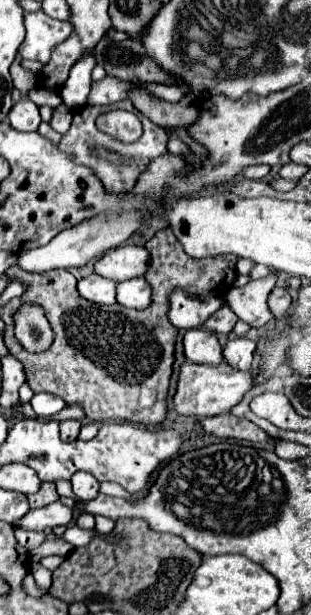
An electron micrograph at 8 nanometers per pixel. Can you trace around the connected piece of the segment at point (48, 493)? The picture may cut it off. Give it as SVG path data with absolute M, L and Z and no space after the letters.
M43 482L39 492L29 494L27 498L29 498L31 508L43 508L43 506L55 502L59 498L59 494L57 494L57 488L55 488L55 482Z

